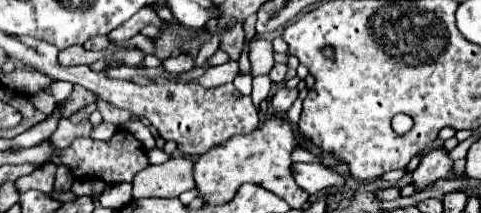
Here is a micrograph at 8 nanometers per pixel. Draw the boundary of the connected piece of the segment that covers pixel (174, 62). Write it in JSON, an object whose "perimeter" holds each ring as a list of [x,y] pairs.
{"perimeter":[[[180,53],[180,55],[168,57],[168,59],[164,61],[164,67],[166,67],[166,71],[170,71],[170,73],[184,73],[184,71],[190,71],[190,69],[194,67],[194,61],[192,61],[190,55]]]}

